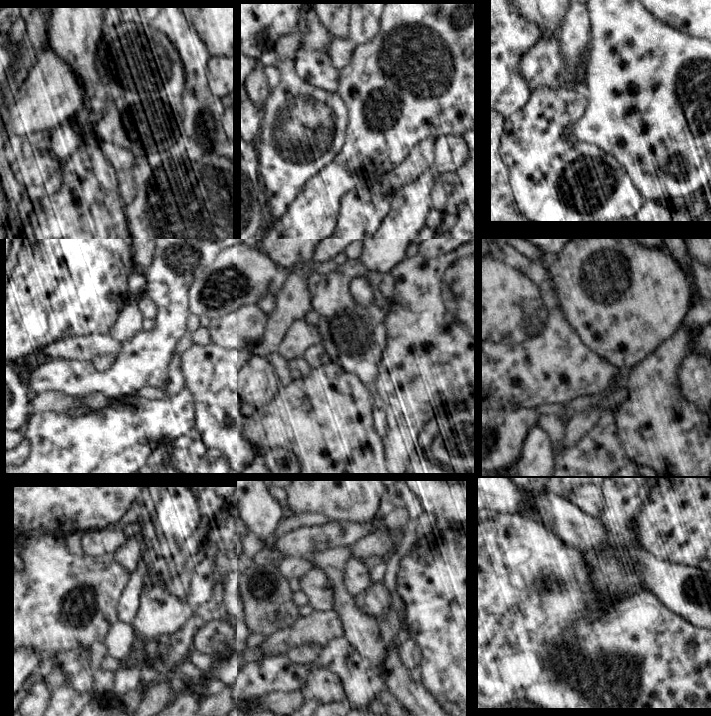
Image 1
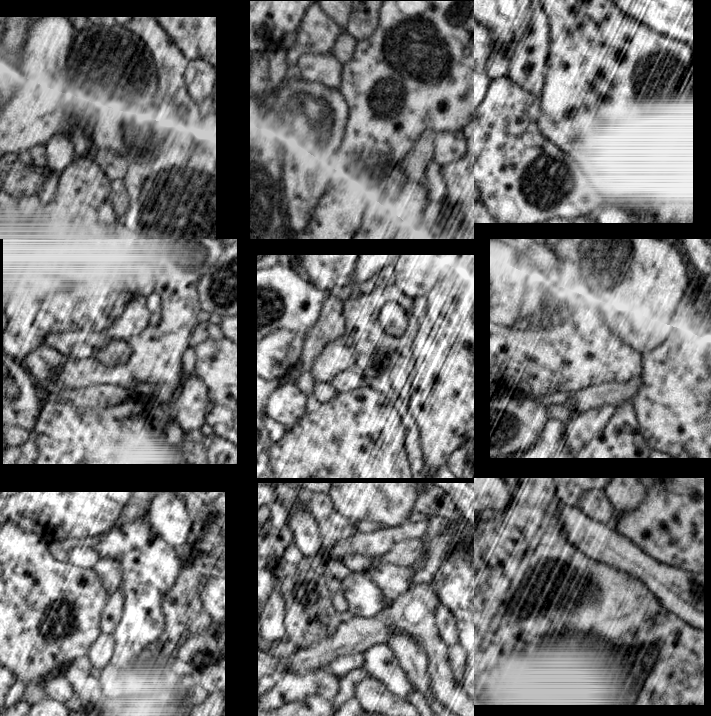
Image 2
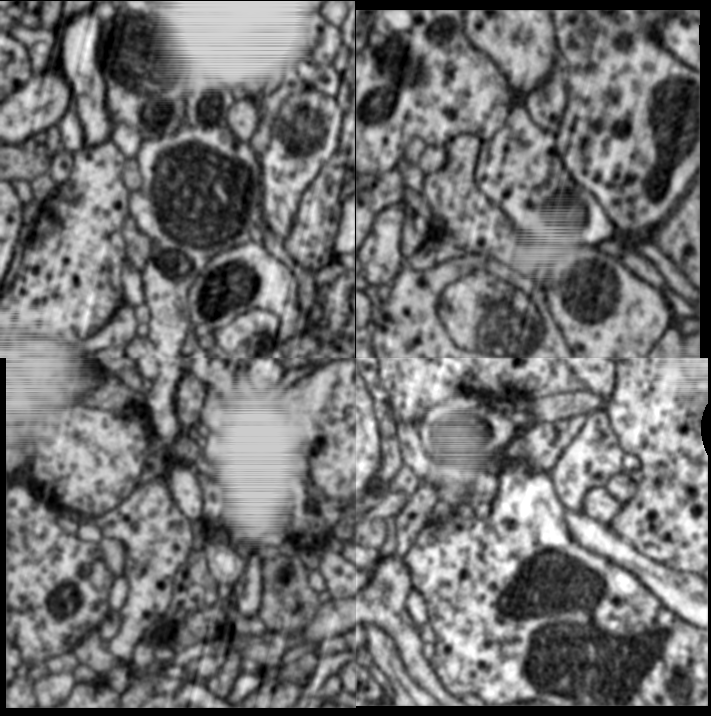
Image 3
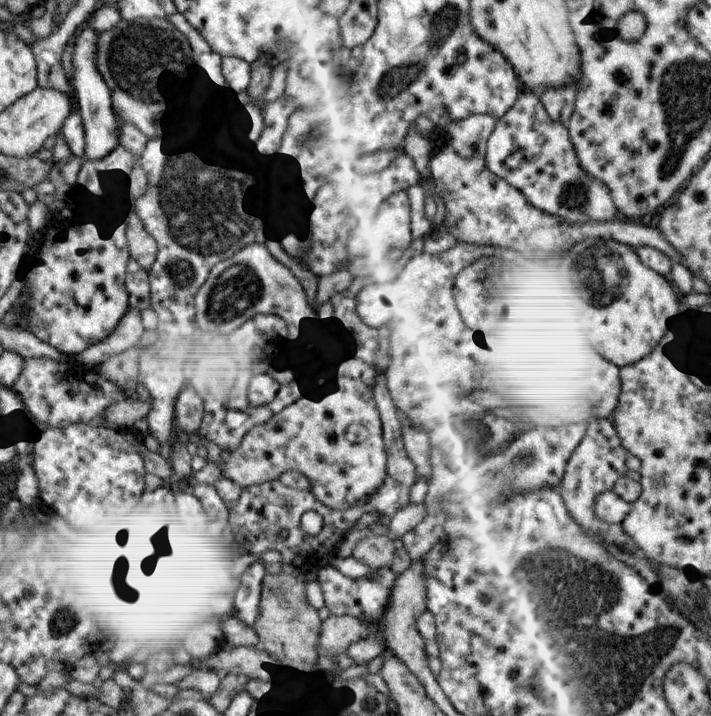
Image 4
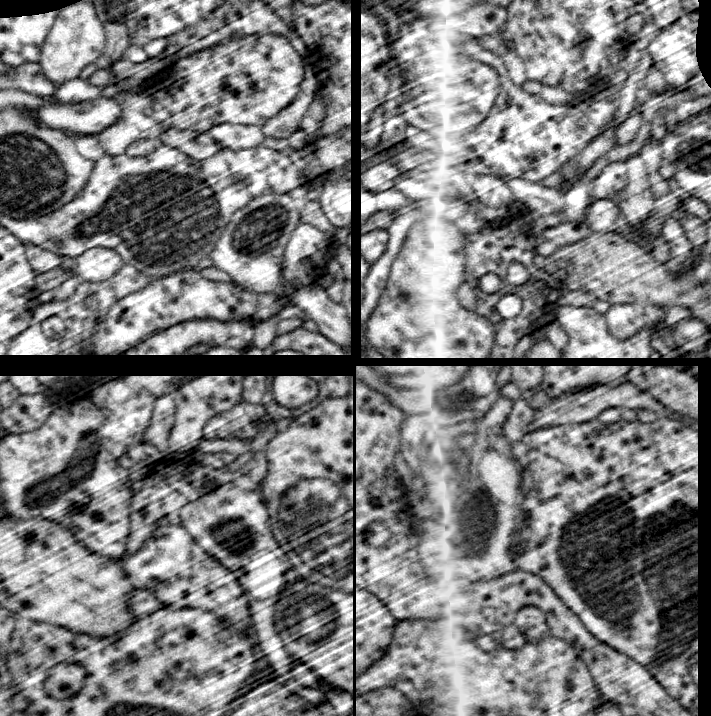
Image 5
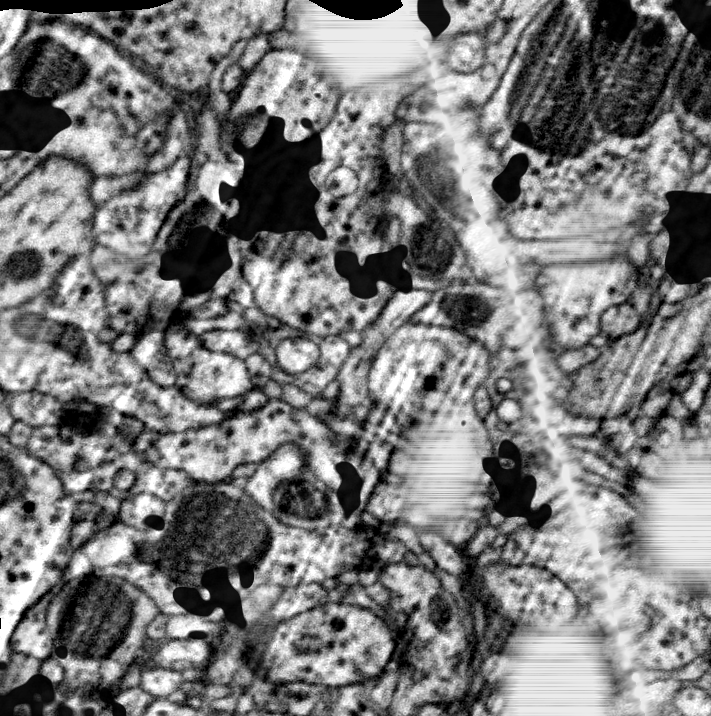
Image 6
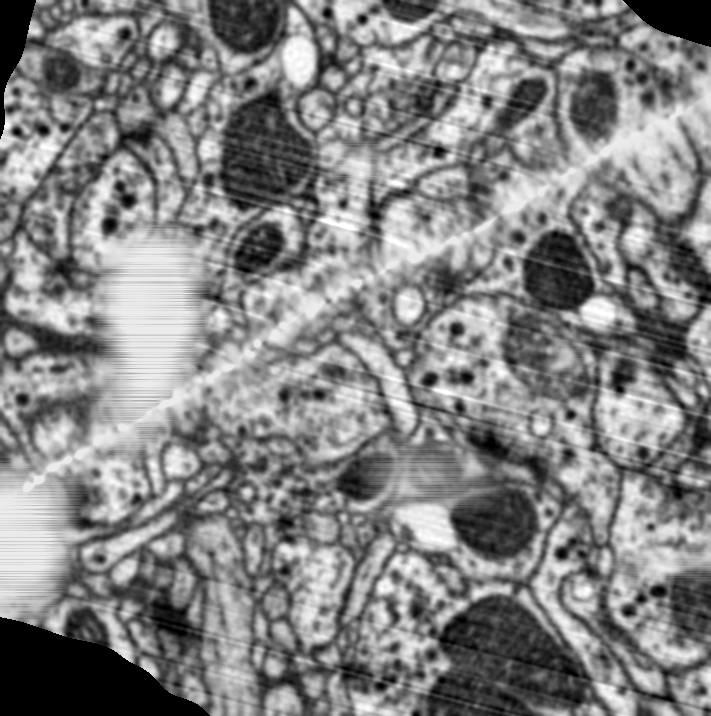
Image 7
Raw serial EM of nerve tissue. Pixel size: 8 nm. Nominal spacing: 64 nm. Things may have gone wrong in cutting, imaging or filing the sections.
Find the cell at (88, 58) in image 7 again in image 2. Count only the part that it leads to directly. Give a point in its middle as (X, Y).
(38, 112)

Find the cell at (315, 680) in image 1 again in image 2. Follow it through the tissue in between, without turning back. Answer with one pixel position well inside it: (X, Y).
(373, 695)

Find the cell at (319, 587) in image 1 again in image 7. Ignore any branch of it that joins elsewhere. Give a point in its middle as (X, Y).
(317, 577)

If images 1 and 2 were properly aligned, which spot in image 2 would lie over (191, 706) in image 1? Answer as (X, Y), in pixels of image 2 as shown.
(175, 715)

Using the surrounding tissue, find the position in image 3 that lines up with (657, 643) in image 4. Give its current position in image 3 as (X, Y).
(656, 641)

